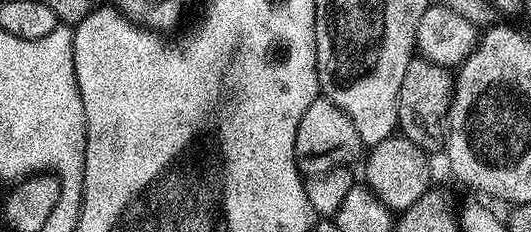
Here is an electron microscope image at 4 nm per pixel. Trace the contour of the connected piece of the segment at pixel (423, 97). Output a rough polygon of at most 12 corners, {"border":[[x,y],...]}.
{"border":[[421,57],[404,69],[398,131],[445,148],[455,76]]}

